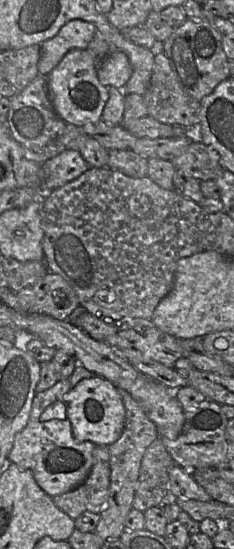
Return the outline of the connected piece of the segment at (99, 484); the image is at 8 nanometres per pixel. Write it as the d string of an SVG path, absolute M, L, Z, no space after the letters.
M97 446L89 475L73 490L53 497L54 504L72 519L84 512L100 513L110 489L110 455L108 446Z

